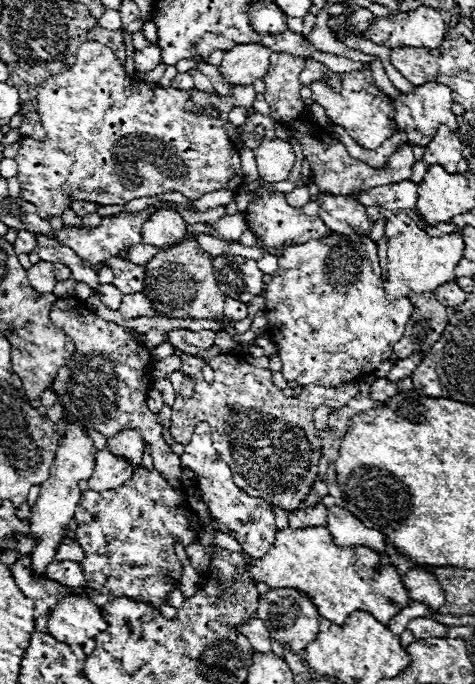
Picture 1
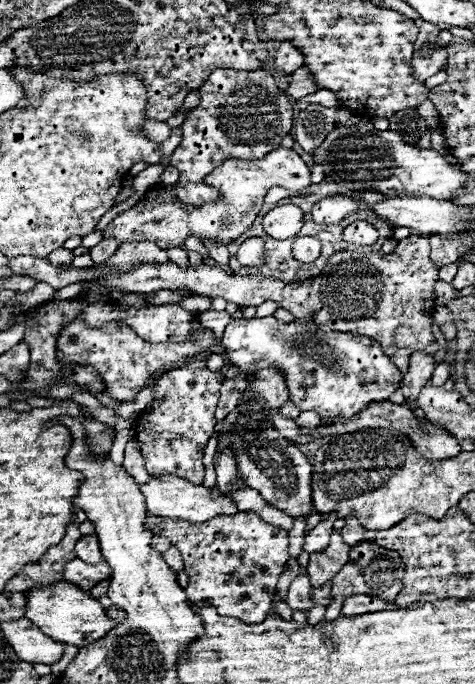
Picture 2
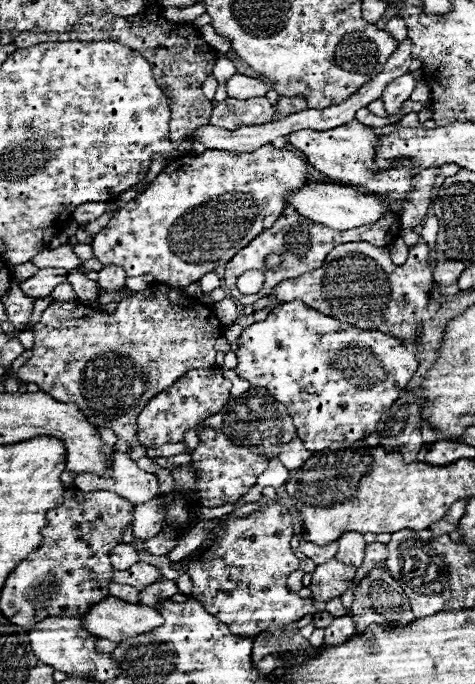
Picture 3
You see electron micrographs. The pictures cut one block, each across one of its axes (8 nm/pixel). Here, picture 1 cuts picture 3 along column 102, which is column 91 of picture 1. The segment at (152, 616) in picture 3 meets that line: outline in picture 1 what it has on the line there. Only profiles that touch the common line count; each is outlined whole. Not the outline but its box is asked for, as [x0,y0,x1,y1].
[48,594,108,646]

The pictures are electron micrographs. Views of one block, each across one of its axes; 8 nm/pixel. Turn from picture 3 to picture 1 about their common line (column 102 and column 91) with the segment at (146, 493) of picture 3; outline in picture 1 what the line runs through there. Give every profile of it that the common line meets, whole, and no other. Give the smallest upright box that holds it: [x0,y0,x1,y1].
[78,448,134,492]

